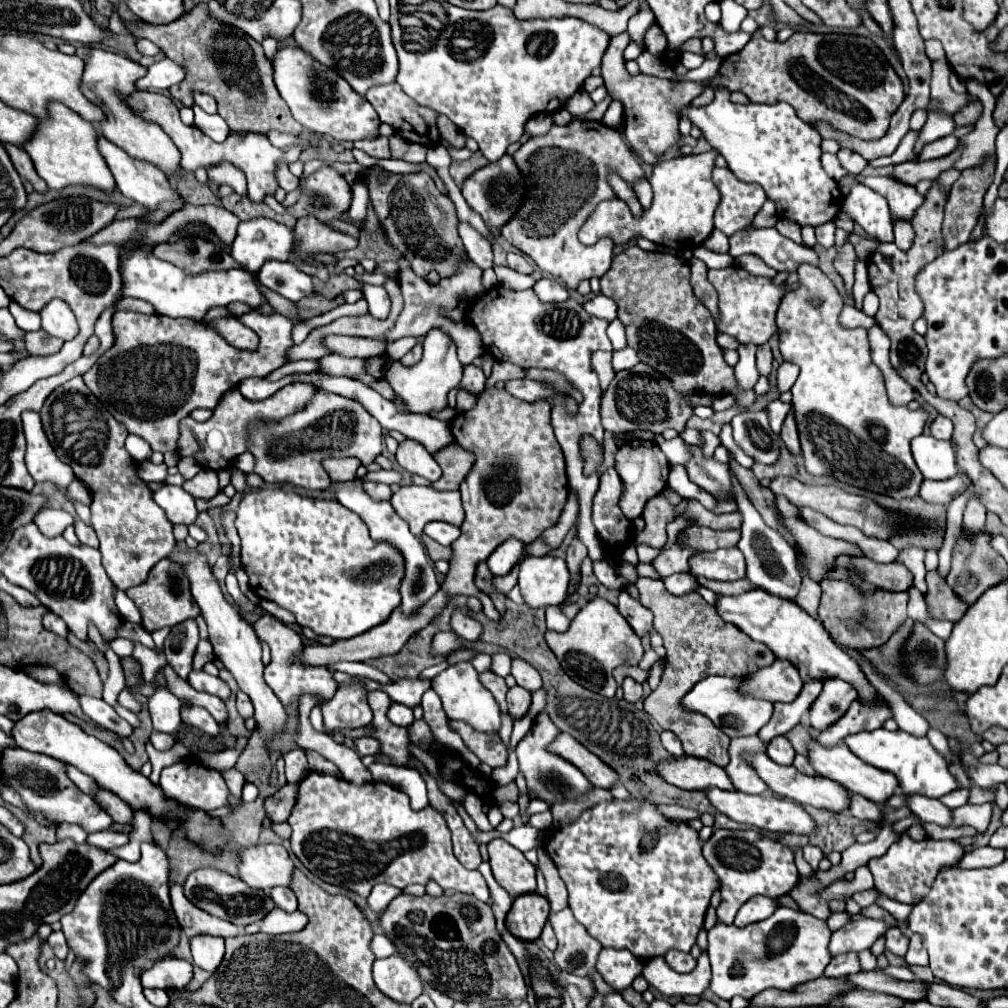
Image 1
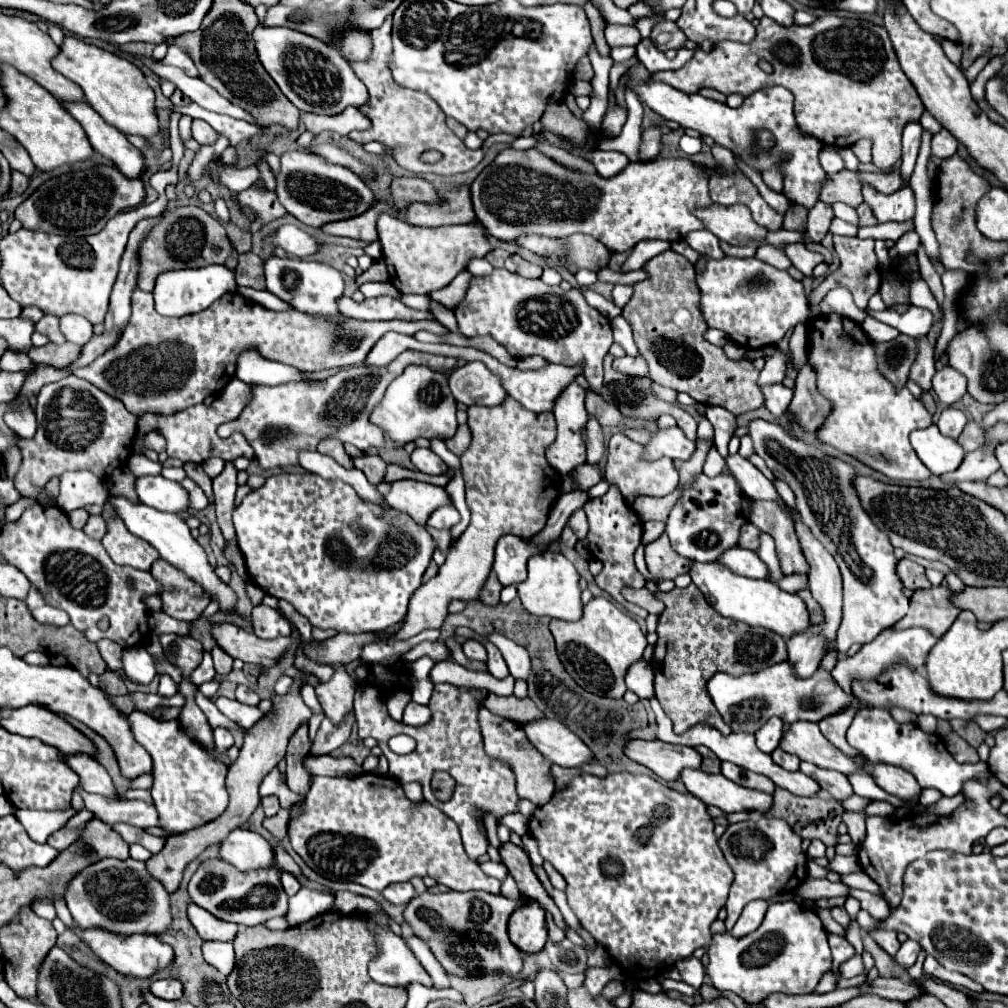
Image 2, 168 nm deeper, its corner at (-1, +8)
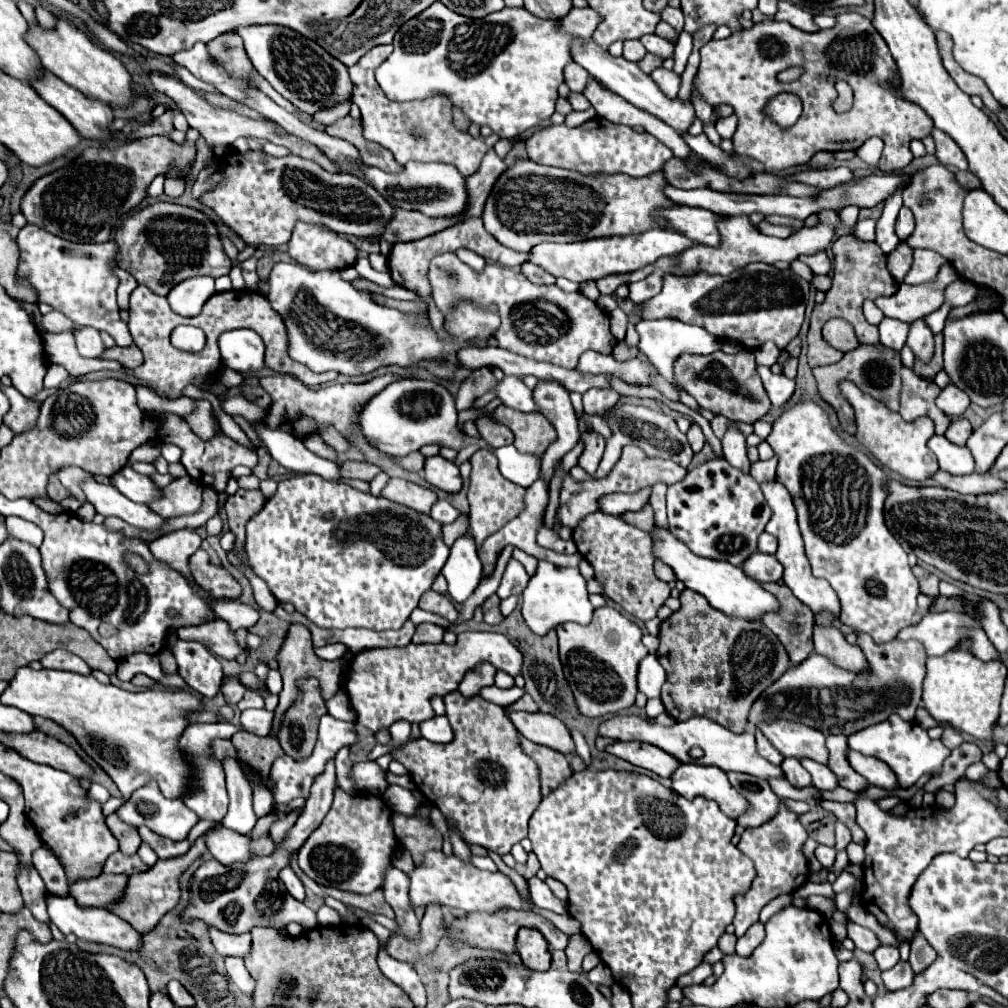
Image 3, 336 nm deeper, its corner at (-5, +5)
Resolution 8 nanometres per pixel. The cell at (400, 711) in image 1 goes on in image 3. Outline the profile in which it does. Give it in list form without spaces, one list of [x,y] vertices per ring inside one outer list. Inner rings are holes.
[[[446,716],[428,718],[428,720],[420,722],[418,726],[420,726],[420,734],[430,742],[444,744],[444,742],[452,740],[452,728],[450,728],[450,722]]]

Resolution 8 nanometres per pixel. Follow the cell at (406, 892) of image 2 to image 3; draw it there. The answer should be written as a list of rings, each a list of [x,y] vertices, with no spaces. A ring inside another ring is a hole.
[[[432,850],[426,854],[426,864],[416,866],[410,874],[410,902],[414,906],[426,906],[430,902],[438,902],[440,906],[452,906],[464,912],[476,910],[498,910],[498,908],[524,908],[516,886],[502,872],[484,872],[474,866],[464,866],[454,856],[444,856],[442,850]]]

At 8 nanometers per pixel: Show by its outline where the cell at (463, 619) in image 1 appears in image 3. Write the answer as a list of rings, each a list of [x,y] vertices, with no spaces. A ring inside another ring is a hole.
[[[480,662],[478,668],[472,668],[466,672],[458,690],[468,698],[476,696],[482,686],[494,684],[494,674],[496,674],[496,668],[490,662]]]

